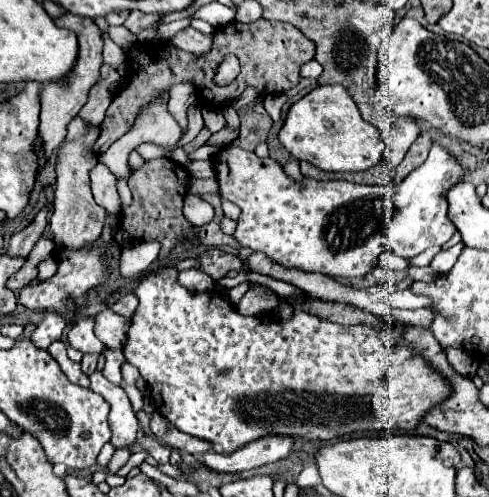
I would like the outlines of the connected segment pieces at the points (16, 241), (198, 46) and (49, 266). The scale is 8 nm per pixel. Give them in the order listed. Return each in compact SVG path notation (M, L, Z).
M48 205L38 211L38 215L32 219L32 223L28 227L24 227L16 235L12 235L8 255L12 255L12 257L28 257L28 253L32 251L34 243L40 239L42 231L46 227L46 215L48 215Z
M186 27L186 29L178 31L170 39L170 43L176 45L178 49L184 49L184 51L196 55L196 57L202 57L202 55L208 53L208 49L212 49L212 37L214 37L212 33L204 35L204 33L196 31L196 29L192 29L192 27Z
M52 256L44 260L44 263L38 265L38 279L44 281L44 279L50 279L58 273L58 260Z

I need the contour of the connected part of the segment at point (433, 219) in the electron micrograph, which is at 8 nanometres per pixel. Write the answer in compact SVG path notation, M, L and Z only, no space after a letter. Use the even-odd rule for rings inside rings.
M226 145L218 155L214 157L214 167L218 173L220 197L232 201L242 209L238 229L234 233L236 241L252 251L262 251L268 259L284 265L286 269L346 279L366 277L372 269L378 267L378 257L386 249L410 259L432 245L444 245L456 231L454 223L446 215L446 203L442 193L452 183L460 181L462 169L440 145L434 145L428 159L398 185L354 185L348 181L320 183L316 179L292 181L284 175L282 167L274 159L260 159L256 153L248 153L238 145Z

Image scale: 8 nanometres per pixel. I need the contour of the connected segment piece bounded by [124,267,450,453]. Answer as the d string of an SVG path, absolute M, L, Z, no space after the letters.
M172 267L160 269L158 273L142 279L140 287L134 291L136 297L140 299L140 305L136 309L136 313L132 315L132 323L128 329L128 337L126 337L126 345L124 345L124 355L126 361L132 363L142 379L148 383L150 387L150 395L154 401L154 407L160 415L164 415L170 423L174 423L180 431L212 441L212 451L216 453L230 453L238 447L242 447L244 443L250 443L252 439L264 437L264 435L294 435L300 439L310 439L310 441L326 441L326 439L334 439L334 437L342 437L346 433L356 433L356 431L388 431L388 429L414 429L418 425L418 421L422 421L422 415L426 415L426 411L430 407L434 407L440 399L448 397L450 387L446 385L444 377L438 375L432 367L428 367L422 359L422 355L412 353L412 349L408 345L402 343L400 335L396 335L396 331L386 331L384 341L380 339L380 331L372 331L372 327L340 327L336 323L328 323L322 319L316 319L314 315L306 315L302 311L294 311L292 319L286 323L280 323L278 319L256 319L256 317L244 317L240 315L234 305L218 293L192 293L184 287L178 285L176 281L178 271L174 271Z

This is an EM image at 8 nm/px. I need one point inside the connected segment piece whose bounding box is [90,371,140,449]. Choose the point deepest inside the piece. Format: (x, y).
(123, 422)

